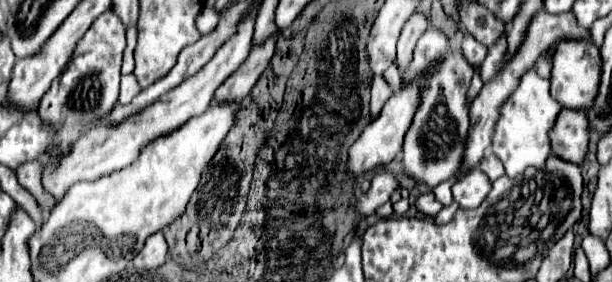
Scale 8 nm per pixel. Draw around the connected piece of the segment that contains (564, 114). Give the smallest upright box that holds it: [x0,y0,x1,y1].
[551,109,589,165]

